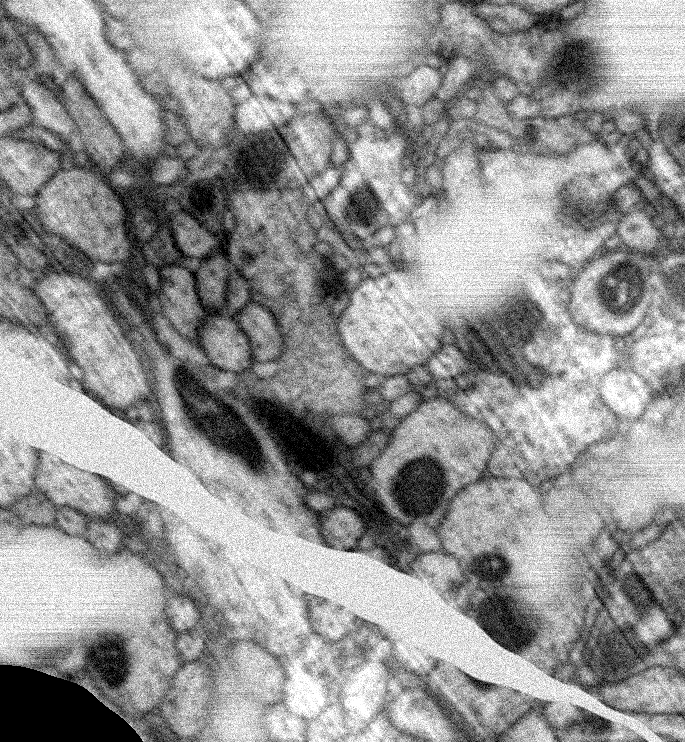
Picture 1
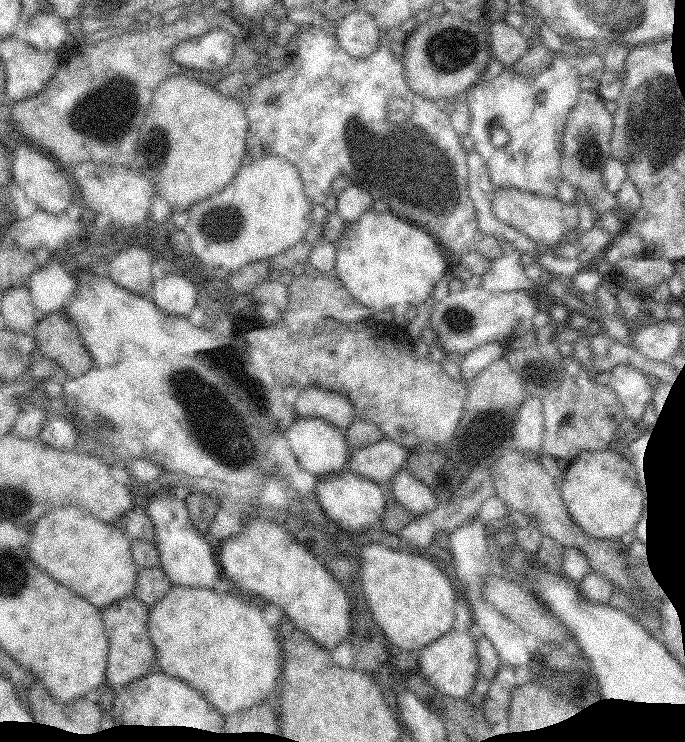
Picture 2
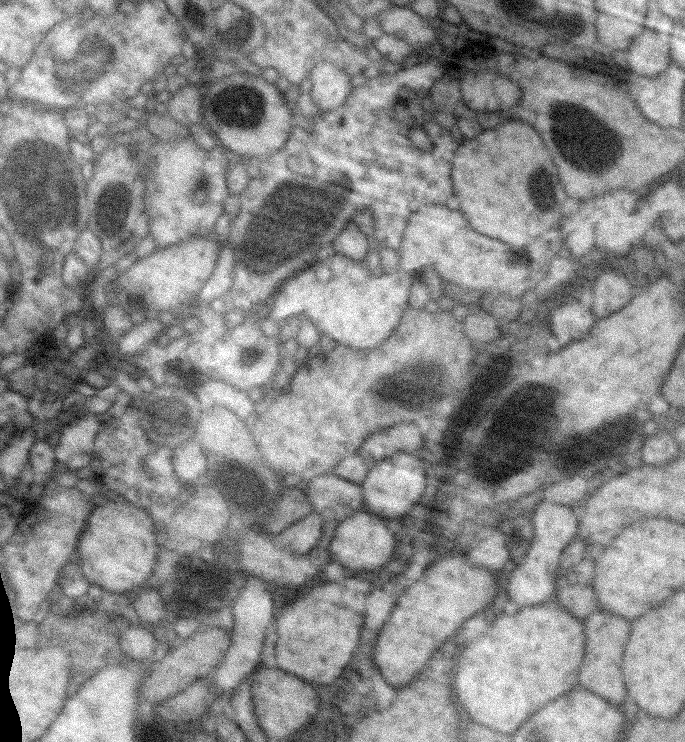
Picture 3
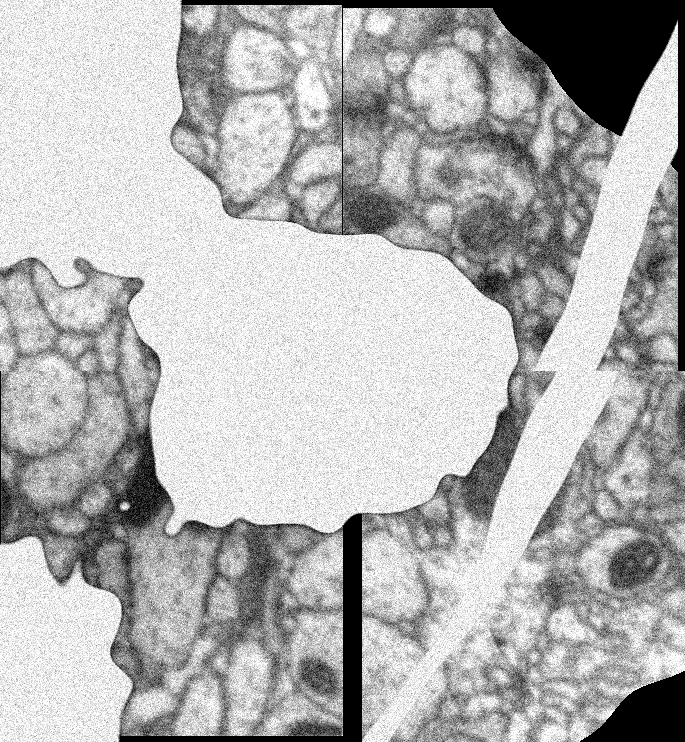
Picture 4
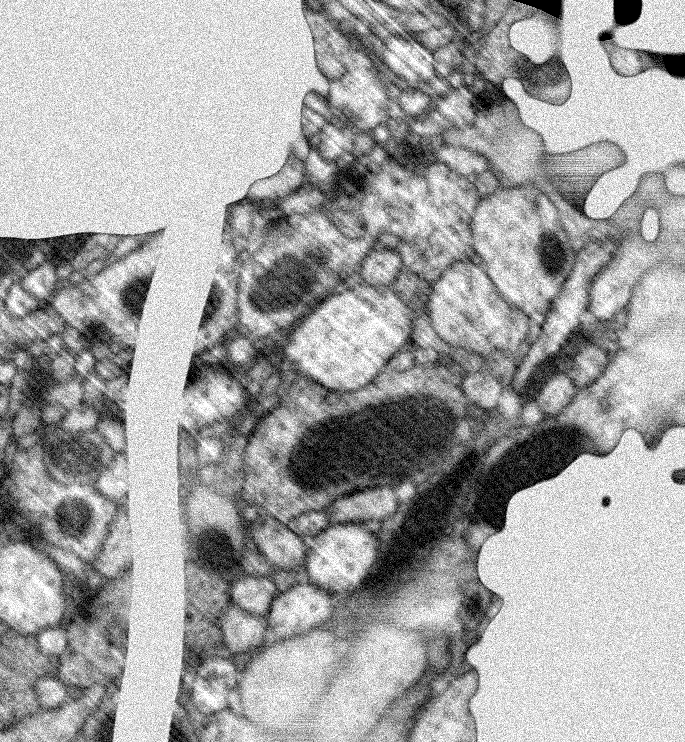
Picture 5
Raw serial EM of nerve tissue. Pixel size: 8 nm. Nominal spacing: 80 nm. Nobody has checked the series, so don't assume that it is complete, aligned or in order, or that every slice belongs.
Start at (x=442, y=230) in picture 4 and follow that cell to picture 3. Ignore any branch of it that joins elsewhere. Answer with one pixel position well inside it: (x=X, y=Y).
(x=189, y=461)

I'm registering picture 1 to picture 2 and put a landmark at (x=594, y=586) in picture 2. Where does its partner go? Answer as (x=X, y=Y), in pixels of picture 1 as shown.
(x=118, y=38)

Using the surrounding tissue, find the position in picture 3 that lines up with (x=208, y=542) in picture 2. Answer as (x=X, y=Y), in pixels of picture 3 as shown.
(x=513, y=564)

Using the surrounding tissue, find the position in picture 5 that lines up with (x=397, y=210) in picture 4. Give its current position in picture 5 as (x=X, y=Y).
(x=186, y=527)

